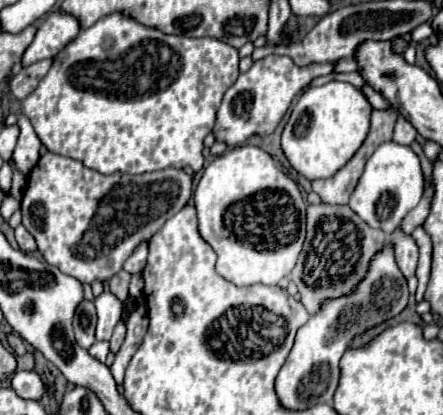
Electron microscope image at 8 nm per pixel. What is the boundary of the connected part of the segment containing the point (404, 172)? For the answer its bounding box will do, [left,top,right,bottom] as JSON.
[349,142,423,234]

